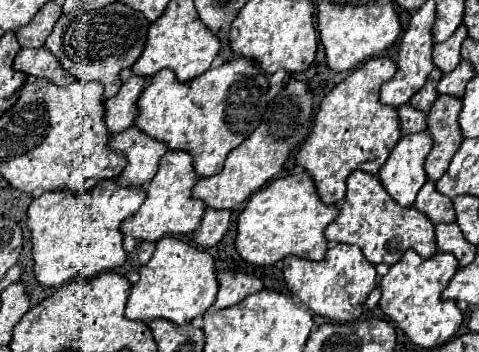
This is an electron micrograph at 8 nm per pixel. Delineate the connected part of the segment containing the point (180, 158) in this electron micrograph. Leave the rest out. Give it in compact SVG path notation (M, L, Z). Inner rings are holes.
M168 151L160 159L160 169L156 177L146 187L146 201L122 225L124 235L132 235L144 241L158 241L166 235L186 235L194 231L200 225L206 209L200 199L192 199L192 187L196 185L196 181L198 175L194 171L192 155L188 155L188 151Z

